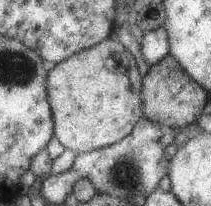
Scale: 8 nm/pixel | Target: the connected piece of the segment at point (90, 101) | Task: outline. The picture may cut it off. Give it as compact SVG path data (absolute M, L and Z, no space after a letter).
M104 39L92 48L74 53L48 73L47 93L54 122L54 137L74 153L88 153L120 142L143 118L143 77L136 59L122 43Z

